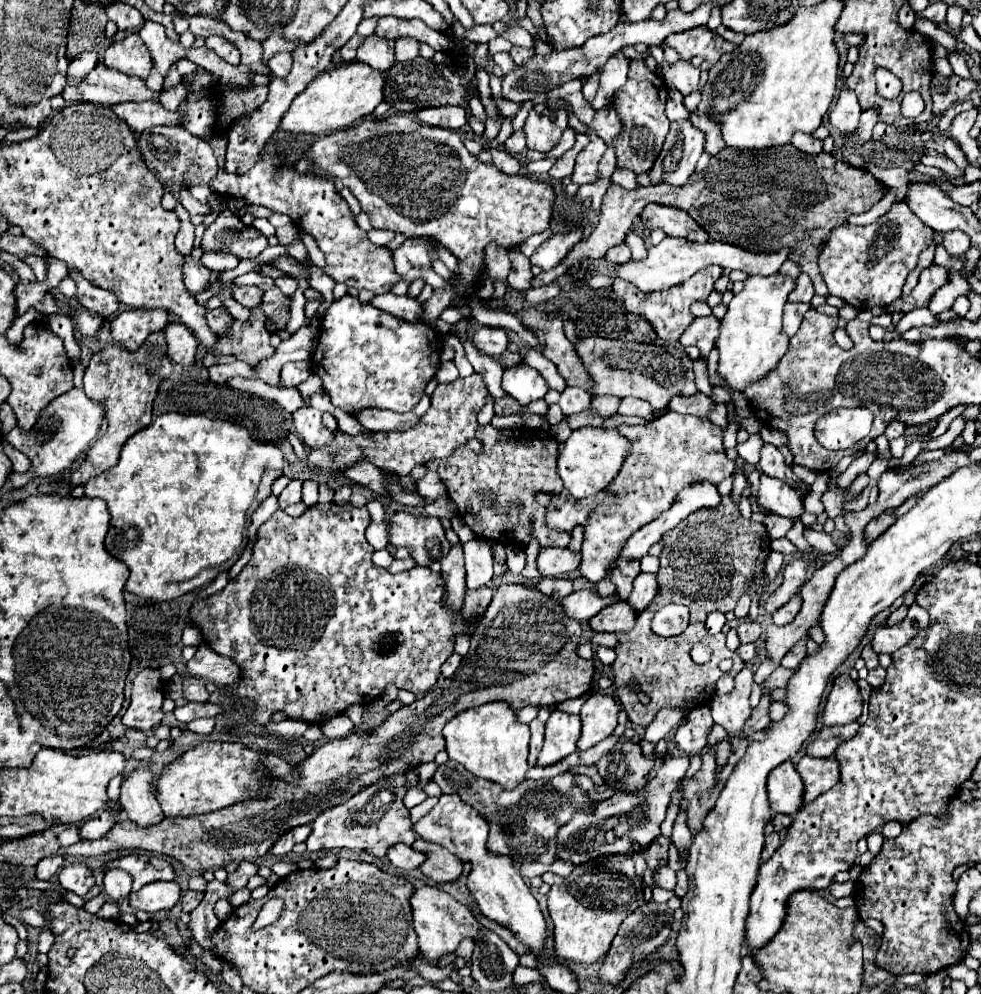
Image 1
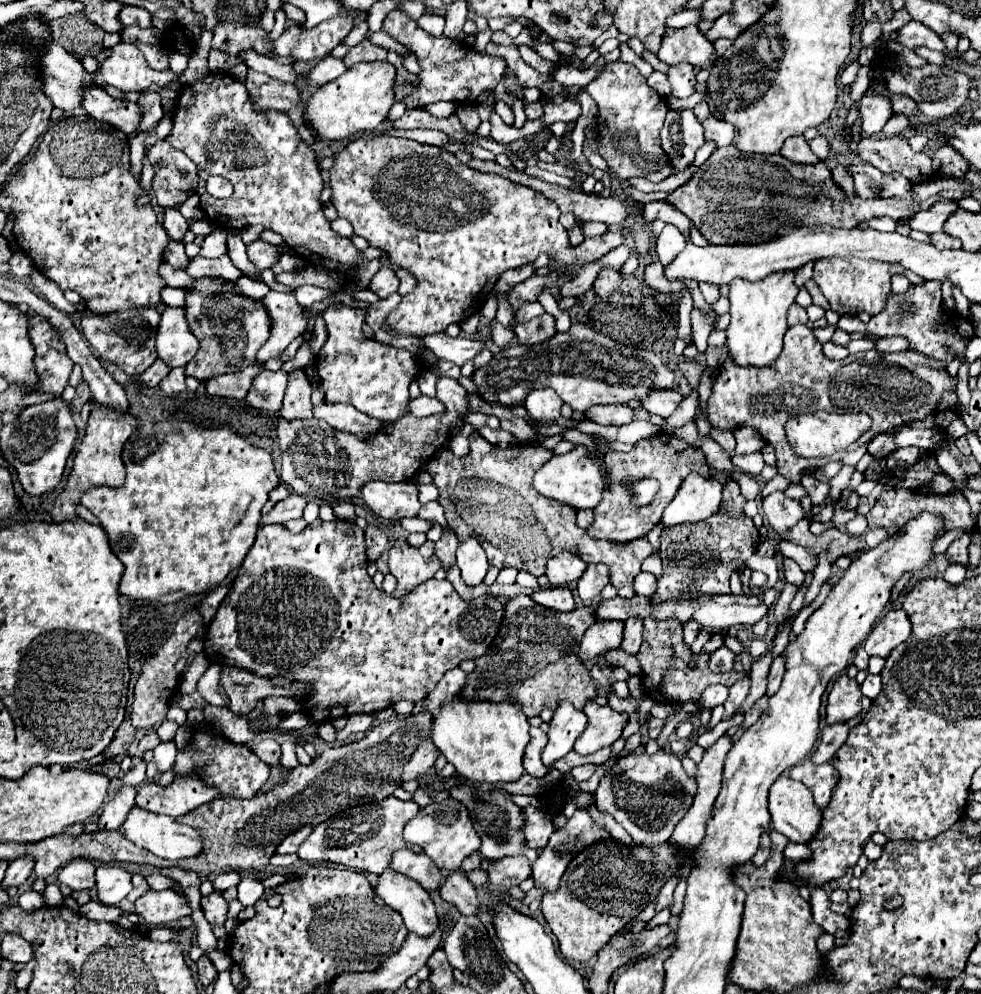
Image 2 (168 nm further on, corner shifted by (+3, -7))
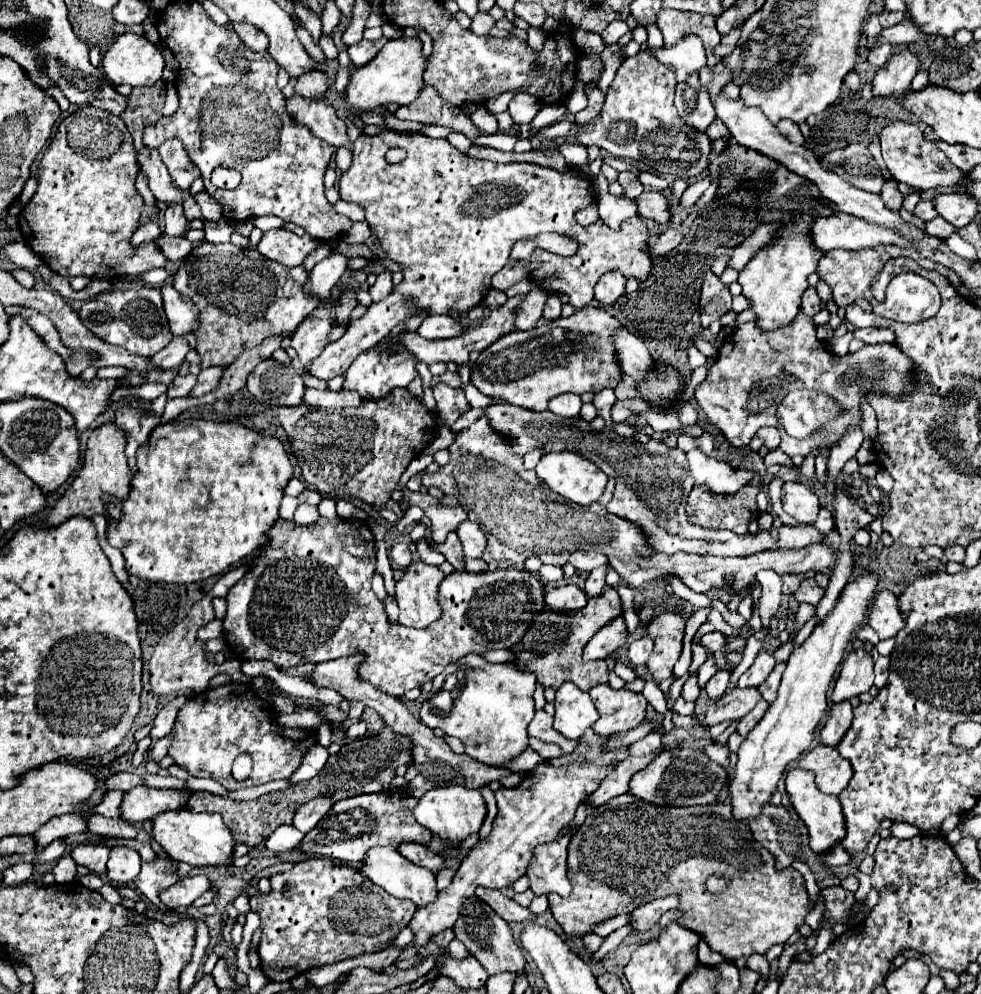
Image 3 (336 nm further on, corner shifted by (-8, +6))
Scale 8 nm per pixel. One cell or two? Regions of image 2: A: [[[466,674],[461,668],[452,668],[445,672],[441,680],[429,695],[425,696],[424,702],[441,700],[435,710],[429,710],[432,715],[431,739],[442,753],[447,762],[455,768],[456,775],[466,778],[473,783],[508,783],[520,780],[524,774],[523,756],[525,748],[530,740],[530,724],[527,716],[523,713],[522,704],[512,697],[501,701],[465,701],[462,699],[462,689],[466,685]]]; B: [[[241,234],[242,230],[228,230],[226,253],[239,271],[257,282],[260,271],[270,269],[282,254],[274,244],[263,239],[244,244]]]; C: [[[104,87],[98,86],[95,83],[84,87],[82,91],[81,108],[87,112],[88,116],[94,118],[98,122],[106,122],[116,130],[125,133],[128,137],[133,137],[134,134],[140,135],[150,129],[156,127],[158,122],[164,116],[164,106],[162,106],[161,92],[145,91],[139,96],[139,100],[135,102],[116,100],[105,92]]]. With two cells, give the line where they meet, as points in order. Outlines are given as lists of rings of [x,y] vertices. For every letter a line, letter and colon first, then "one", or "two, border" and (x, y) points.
A: one
B: two, border (246, 244), (245, 253), (247, 258), (259, 271)
C: two, border (135, 103), (140, 110), (140, 119), (135, 133)

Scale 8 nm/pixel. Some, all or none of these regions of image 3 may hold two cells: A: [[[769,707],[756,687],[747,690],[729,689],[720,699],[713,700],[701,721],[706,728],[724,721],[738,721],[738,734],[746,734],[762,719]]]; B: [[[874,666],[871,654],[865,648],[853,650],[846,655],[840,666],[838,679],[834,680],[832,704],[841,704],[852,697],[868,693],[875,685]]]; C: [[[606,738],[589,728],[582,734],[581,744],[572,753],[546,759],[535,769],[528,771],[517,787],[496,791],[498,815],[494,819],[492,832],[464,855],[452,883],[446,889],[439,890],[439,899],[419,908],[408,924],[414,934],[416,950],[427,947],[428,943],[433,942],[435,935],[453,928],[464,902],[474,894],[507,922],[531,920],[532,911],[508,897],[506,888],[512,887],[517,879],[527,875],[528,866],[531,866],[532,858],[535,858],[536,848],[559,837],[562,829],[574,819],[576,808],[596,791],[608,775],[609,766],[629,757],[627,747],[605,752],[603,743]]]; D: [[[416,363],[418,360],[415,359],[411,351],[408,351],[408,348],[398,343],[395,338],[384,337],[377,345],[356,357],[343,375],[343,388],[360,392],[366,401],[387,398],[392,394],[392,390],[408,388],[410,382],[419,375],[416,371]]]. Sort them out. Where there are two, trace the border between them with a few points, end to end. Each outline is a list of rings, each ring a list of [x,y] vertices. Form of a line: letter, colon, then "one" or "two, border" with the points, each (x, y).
A: two, border (762, 698), (749, 711), (737, 720)
B: one
C: two, border (505, 891), (500, 888), (479, 885), (474, 890), (475, 893)
D: one

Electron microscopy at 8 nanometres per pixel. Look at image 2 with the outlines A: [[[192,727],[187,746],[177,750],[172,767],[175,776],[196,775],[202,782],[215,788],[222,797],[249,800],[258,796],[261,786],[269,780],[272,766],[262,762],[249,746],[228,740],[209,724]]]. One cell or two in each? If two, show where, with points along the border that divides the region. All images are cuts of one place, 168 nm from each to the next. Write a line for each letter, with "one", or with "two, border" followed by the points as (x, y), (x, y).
A: one

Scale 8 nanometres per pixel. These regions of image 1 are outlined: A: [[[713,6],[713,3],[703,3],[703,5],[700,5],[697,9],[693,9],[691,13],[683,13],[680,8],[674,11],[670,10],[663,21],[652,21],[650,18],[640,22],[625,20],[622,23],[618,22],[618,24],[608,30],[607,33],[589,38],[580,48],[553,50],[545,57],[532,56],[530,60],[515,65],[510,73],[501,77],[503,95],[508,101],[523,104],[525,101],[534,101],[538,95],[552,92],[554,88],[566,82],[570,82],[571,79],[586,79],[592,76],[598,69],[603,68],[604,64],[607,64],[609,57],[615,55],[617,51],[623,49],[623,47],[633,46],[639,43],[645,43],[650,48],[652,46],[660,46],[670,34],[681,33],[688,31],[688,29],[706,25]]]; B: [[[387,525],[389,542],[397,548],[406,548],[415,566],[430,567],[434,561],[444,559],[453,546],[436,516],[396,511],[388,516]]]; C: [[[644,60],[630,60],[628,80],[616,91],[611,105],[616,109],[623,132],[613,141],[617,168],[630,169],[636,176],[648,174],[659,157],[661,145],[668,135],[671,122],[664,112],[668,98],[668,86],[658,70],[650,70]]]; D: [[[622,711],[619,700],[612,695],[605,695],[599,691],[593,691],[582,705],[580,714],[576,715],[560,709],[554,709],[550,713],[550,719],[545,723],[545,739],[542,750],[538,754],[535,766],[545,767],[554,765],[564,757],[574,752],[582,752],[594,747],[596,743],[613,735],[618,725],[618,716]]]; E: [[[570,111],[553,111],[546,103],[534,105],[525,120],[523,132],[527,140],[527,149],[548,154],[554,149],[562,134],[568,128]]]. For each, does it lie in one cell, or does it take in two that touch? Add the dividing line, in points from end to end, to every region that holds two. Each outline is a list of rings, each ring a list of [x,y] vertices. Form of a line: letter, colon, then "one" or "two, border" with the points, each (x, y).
A: one
B: one
C: one
D: two, border (579, 714), (580, 735), (576, 741), (577, 751)
E: one

